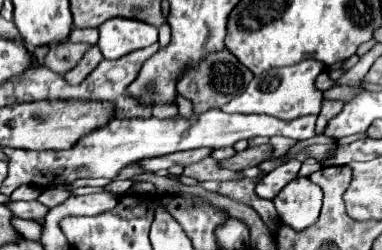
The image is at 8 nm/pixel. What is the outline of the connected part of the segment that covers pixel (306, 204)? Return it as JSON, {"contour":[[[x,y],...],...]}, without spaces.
{"contour":[[[300,177],[288,183],[274,199],[278,217],[282,225],[292,227],[294,231],[304,231],[316,223],[322,207],[322,191],[310,179]]]}

